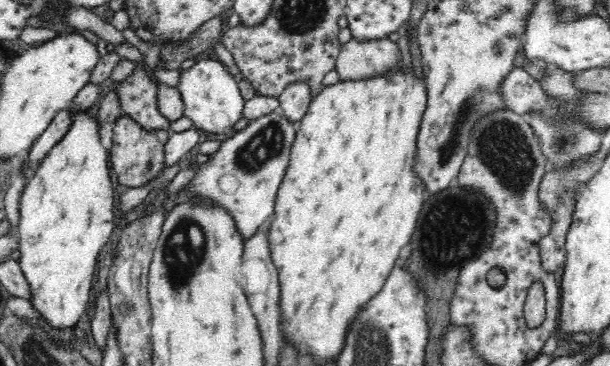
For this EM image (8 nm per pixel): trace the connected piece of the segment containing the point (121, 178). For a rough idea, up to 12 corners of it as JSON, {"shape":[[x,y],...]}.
{"shape":[[129,113],[115,120],[109,160],[121,187],[165,168],[169,129]]}

